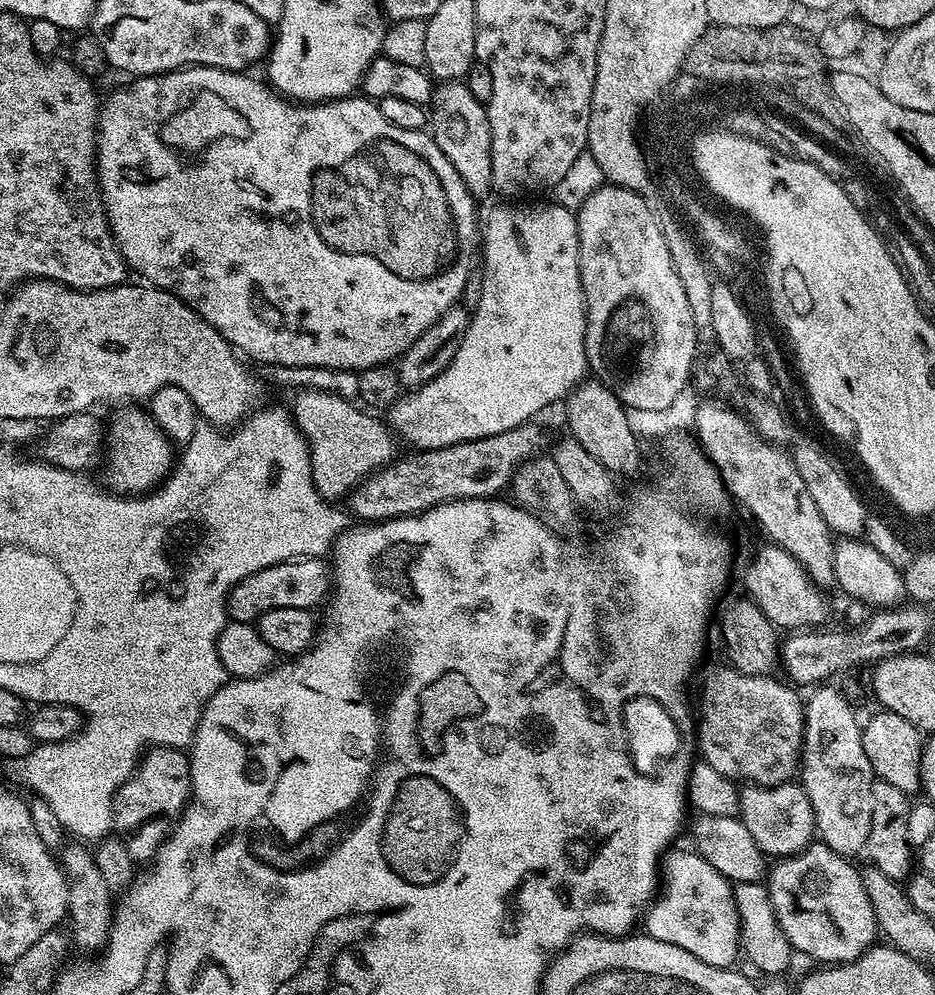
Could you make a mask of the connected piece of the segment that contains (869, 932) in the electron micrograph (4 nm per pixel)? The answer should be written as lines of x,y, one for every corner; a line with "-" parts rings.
813,842
803,852
777,859
773,864
776,865
771,865
766,876
766,887
778,926
782,926
793,949
805,951
821,965
831,966
857,960
877,943
874,910
851,859
838,855
823,842

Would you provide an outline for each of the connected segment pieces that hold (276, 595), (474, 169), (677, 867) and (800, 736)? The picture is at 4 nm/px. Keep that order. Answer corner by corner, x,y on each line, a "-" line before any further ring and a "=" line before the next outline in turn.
297,558
287,560
285,564
266,566
266,570
258,570
246,578
242,578
232,587
228,595
228,614
232,620
243,624
255,624
266,610
282,610
283,608
315,609
329,599
334,588
334,576
320,558
=
446,82
433,93
430,106
430,134
440,150
463,178
468,192
482,200
492,190
490,169
490,126
485,105
478,103
462,82
=
665,851
662,857
664,893
662,888
647,905
642,916
643,931
658,938
658,942
670,942
670,946
690,950
694,958
702,958
702,962
710,966
732,968
741,955
740,919
732,894
732,881
718,874
718,870
714,870
714,866
696,851
672,851
=
723,666
724,668
712,668
704,676
704,685
700,688
700,725
696,728
696,740
700,743
700,752
703,763
714,766
718,774
728,777
733,782
753,782
756,784
786,784
797,775
800,767
800,750
804,743
804,706
805,701
791,683
783,679
776,680
775,675
770,676
744,676
737,668

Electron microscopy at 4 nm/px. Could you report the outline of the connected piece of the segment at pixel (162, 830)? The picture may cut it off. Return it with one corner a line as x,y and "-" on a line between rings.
153,747
145,751
139,767
117,790
113,798
112,828
115,835
123,840
126,850
130,850
132,859
137,862
143,860
151,861
159,852
161,844
167,840
175,823
179,820
181,813
188,806
192,795
192,761
187,751
179,748
158,748

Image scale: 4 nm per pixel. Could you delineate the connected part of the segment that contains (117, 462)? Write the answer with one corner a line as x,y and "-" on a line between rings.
147,411
124,412
106,436
106,469
120,490
146,490
160,482
173,467
173,445
157,430

